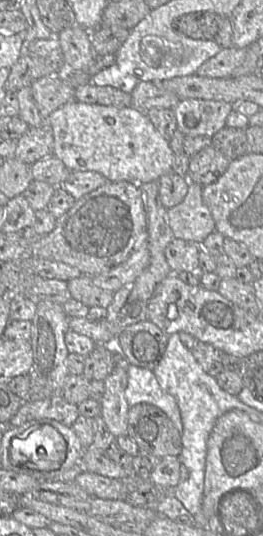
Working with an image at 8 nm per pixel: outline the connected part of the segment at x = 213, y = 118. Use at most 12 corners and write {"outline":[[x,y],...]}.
{"outline":[[181,99],[174,108],[185,136],[212,137],[232,104]]}

